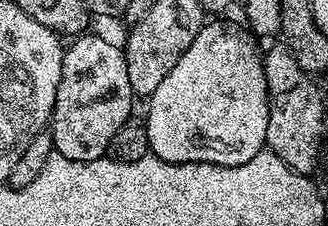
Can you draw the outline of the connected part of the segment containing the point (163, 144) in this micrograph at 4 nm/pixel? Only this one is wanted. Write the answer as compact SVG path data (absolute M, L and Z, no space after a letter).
M207 21L196 32L196 40L188 44L188 52L176 60L172 72L164 76L160 88L150 95L150 111L144 114L149 153L165 162L207 162L217 166L239 166L248 164L266 146L268 132L268 84L262 63L263 55L258 54L259 43L245 25L234 22Z

